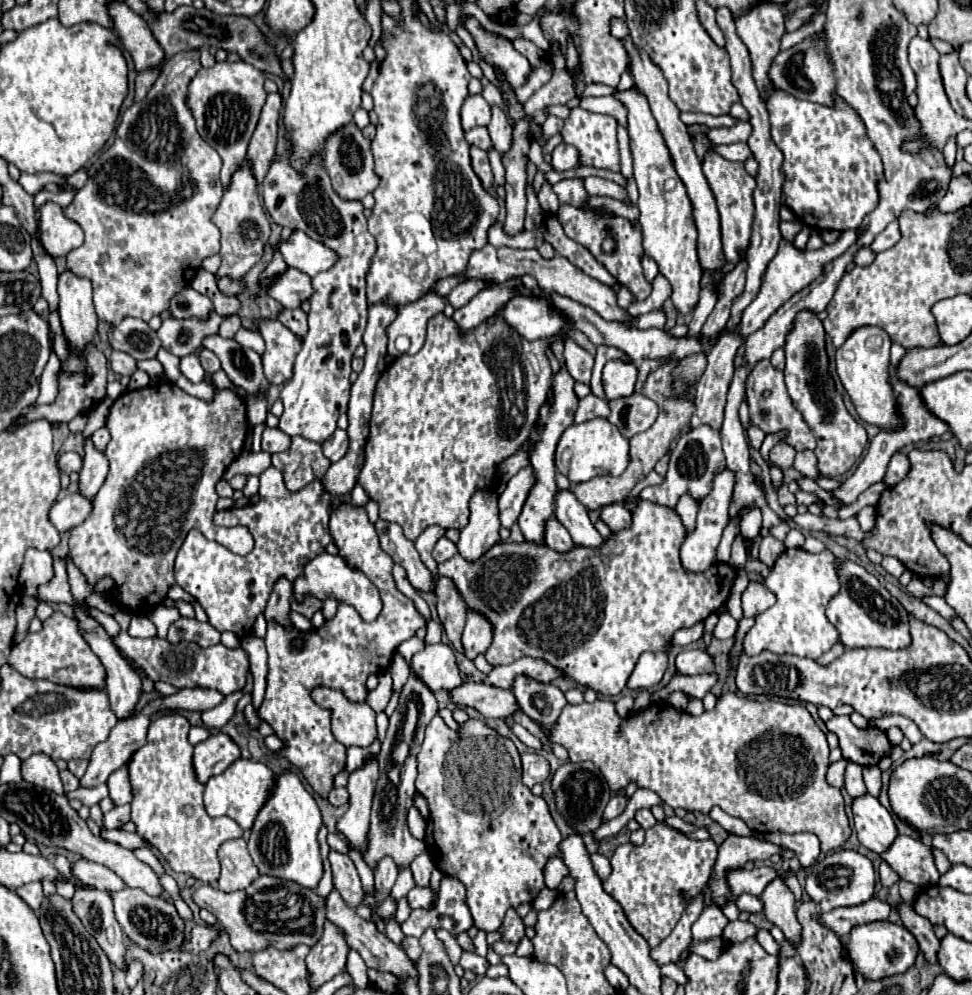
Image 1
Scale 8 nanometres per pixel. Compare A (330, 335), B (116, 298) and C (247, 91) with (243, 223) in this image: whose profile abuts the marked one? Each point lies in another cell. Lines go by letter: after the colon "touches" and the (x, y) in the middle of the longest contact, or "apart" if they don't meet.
A: touches (262, 203)
B: touches (215, 224)
C: touches (233, 174)

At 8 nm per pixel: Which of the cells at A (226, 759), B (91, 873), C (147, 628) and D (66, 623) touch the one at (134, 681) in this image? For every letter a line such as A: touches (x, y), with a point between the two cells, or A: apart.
A: apart
B: apart
C: apart
D: touches (92, 651)

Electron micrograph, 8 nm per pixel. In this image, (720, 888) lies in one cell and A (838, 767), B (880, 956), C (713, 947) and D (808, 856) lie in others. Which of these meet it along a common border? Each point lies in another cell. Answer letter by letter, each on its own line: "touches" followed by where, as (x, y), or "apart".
A: apart
B: apart
C: apart
D: touches (781, 845)

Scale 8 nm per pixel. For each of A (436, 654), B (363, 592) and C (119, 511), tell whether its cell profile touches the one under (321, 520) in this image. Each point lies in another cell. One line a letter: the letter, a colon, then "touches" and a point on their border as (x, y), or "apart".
A: apart
B: touches (305, 565)
C: touches (215, 541)

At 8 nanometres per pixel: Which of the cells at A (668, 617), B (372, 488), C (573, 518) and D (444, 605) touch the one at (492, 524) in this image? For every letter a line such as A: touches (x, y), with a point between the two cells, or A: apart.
A: touches (480, 557)
B: touches (468, 505)
C: apart
D: apart

